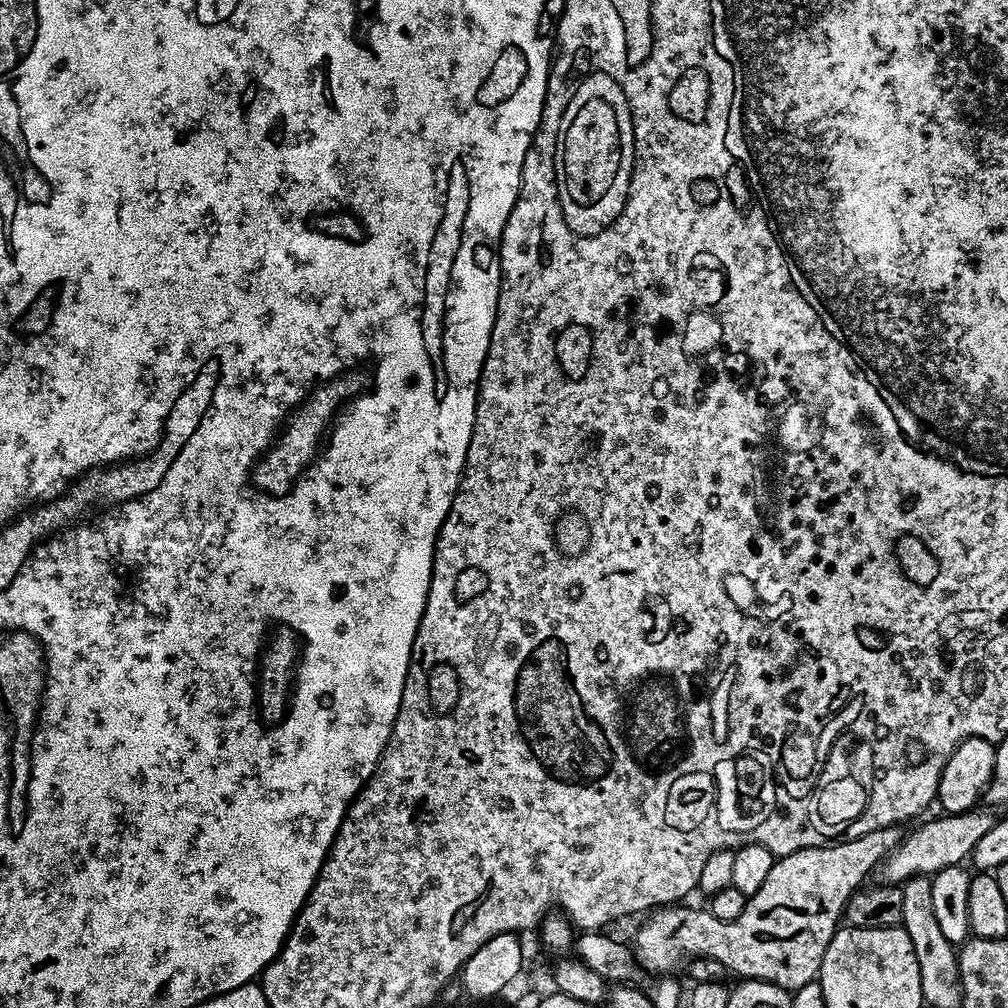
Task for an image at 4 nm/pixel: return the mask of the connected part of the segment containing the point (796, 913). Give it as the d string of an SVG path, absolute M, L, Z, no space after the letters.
M896 826L879 828L870 830L870 834L862 834L862 838L825 844L823 848L803 848L791 852L789 856L779 857L773 863L770 874L766 874L766 882L762 882L754 895L745 899L742 914L738 914L736 920L719 920L708 910L699 912L696 908L680 908L684 906L657 907L636 932L634 959L643 971L645 968L655 974L672 974L683 960L700 956L696 958L717 960L721 969L728 971L729 968L737 972L740 978L769 980L771 984L789 990L806 986L820 975L826 946L830 946L837 928L841 927L848 899L865 883L863 880L867 876L871 877L876 867L897 848L902 839L900 831Z

